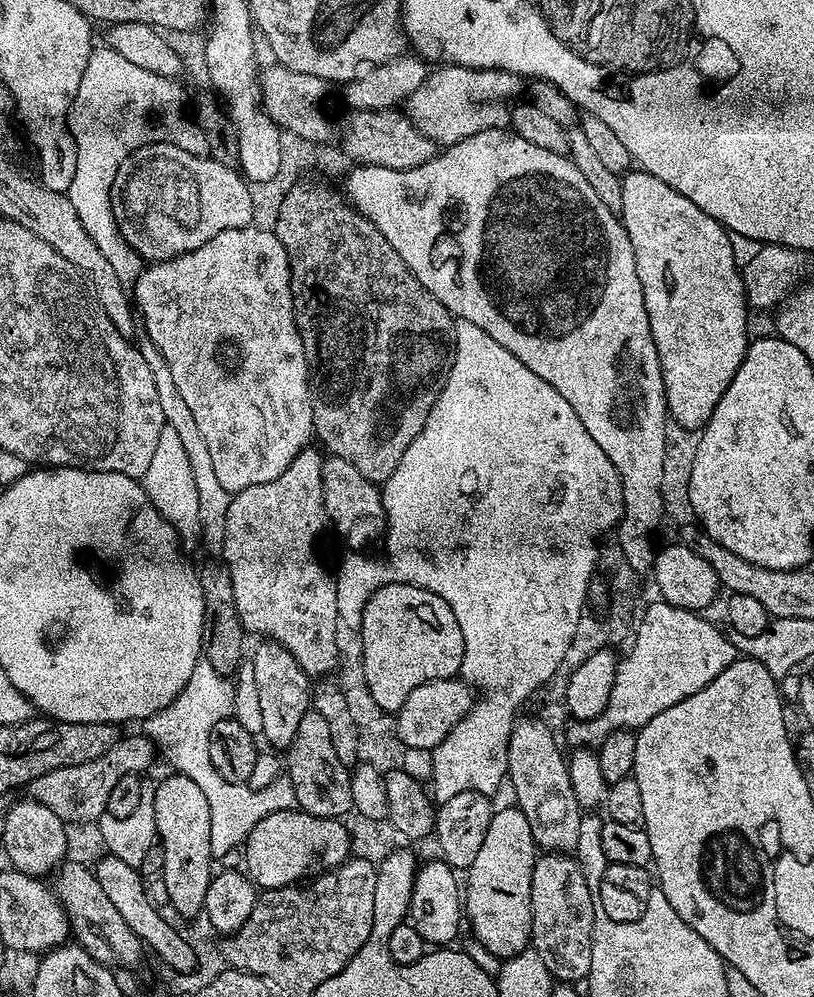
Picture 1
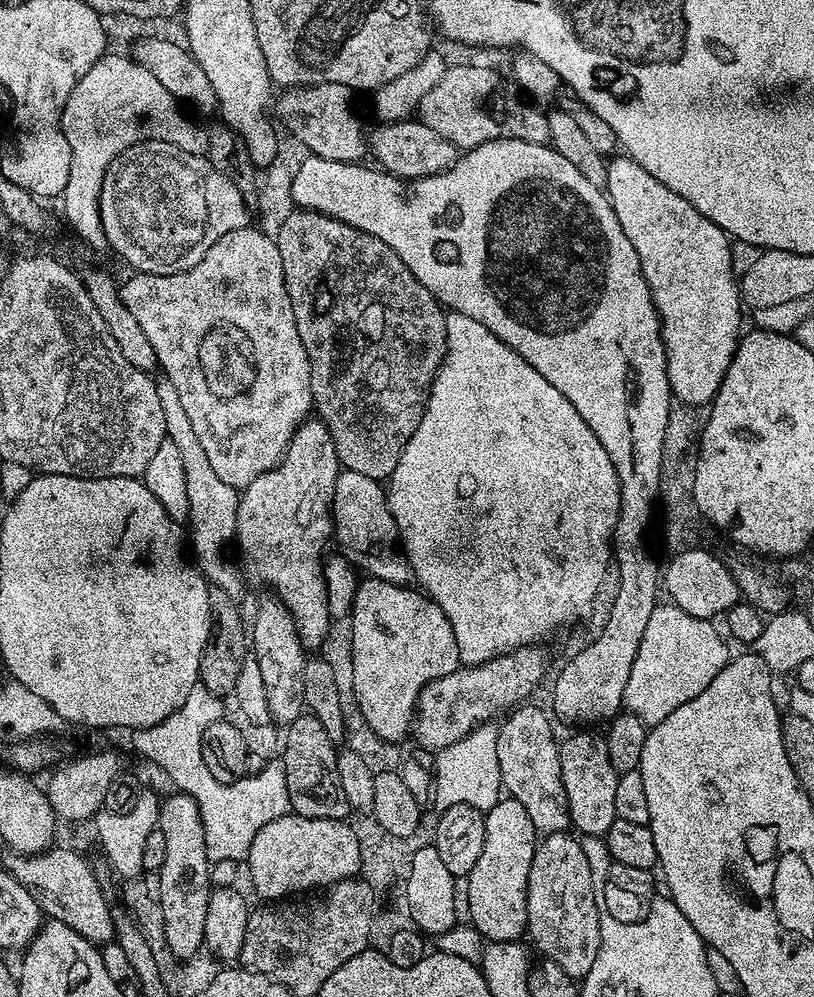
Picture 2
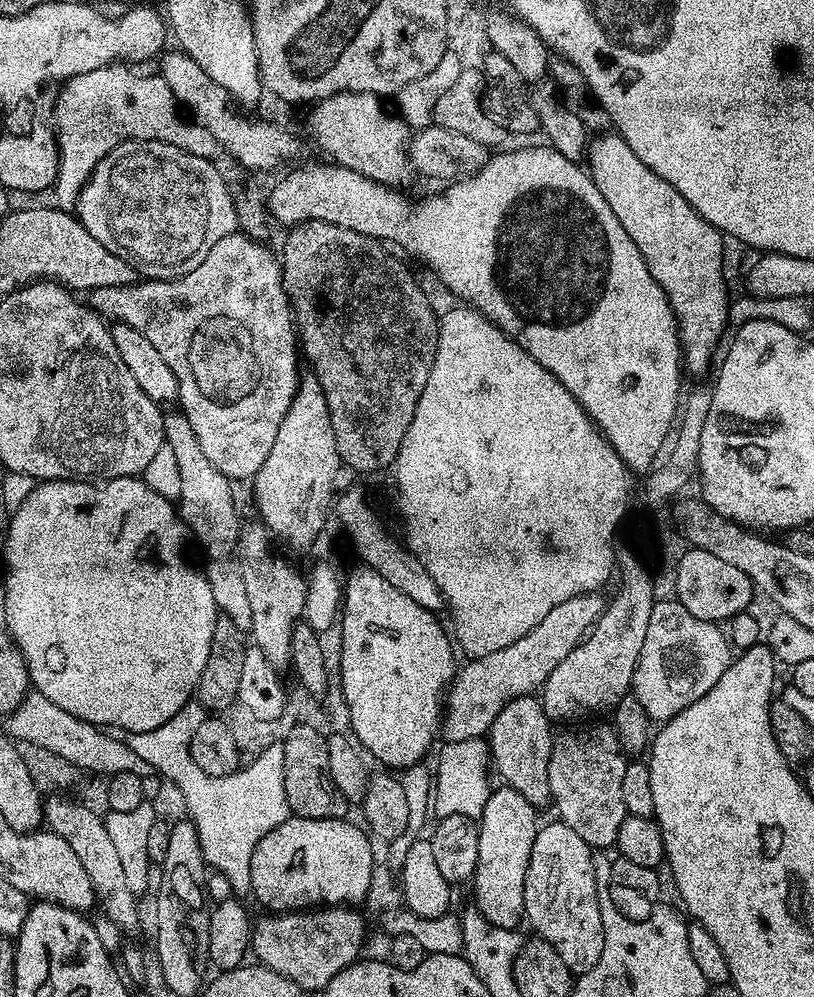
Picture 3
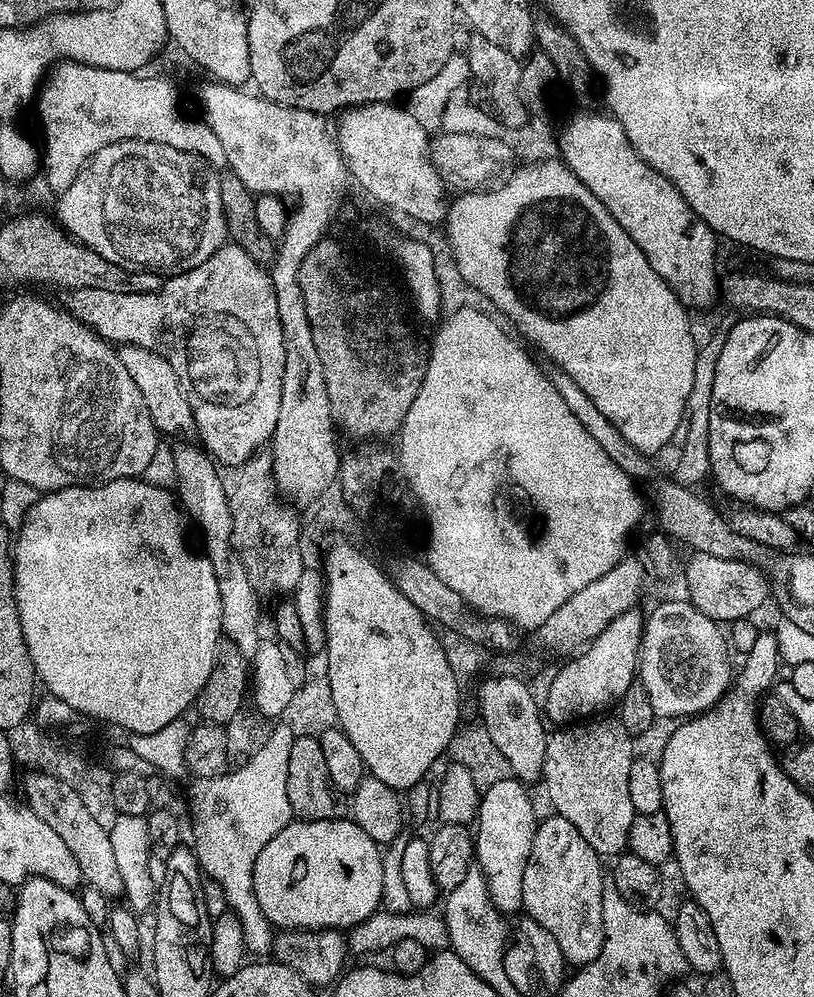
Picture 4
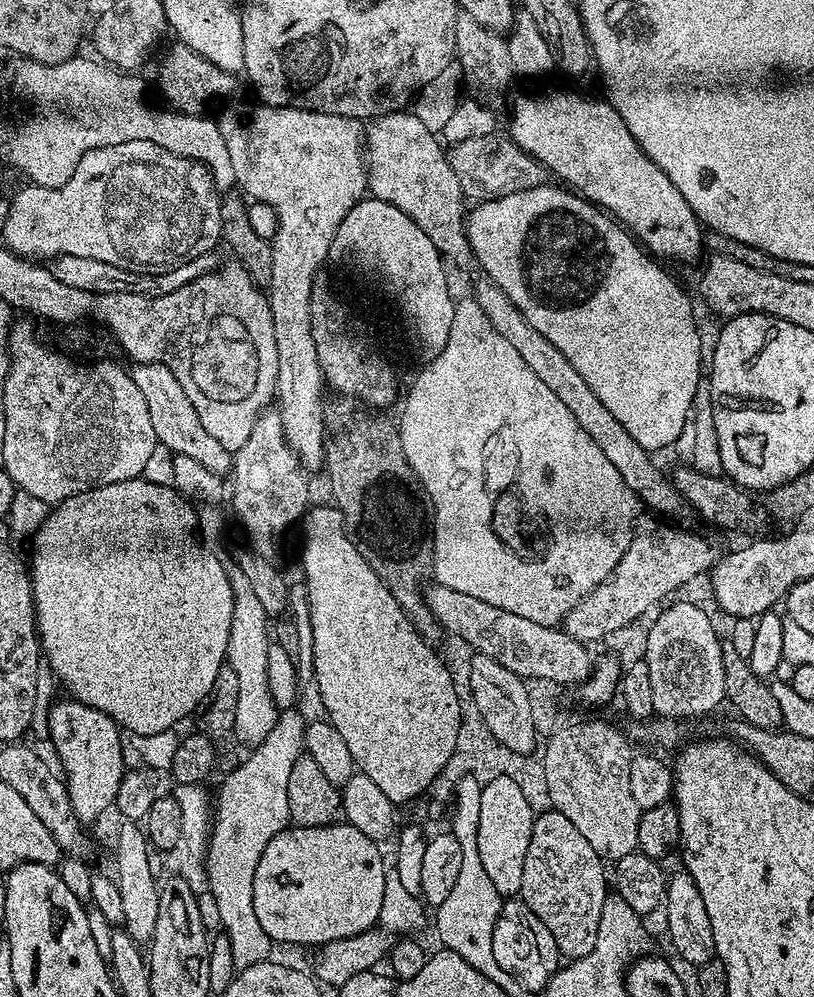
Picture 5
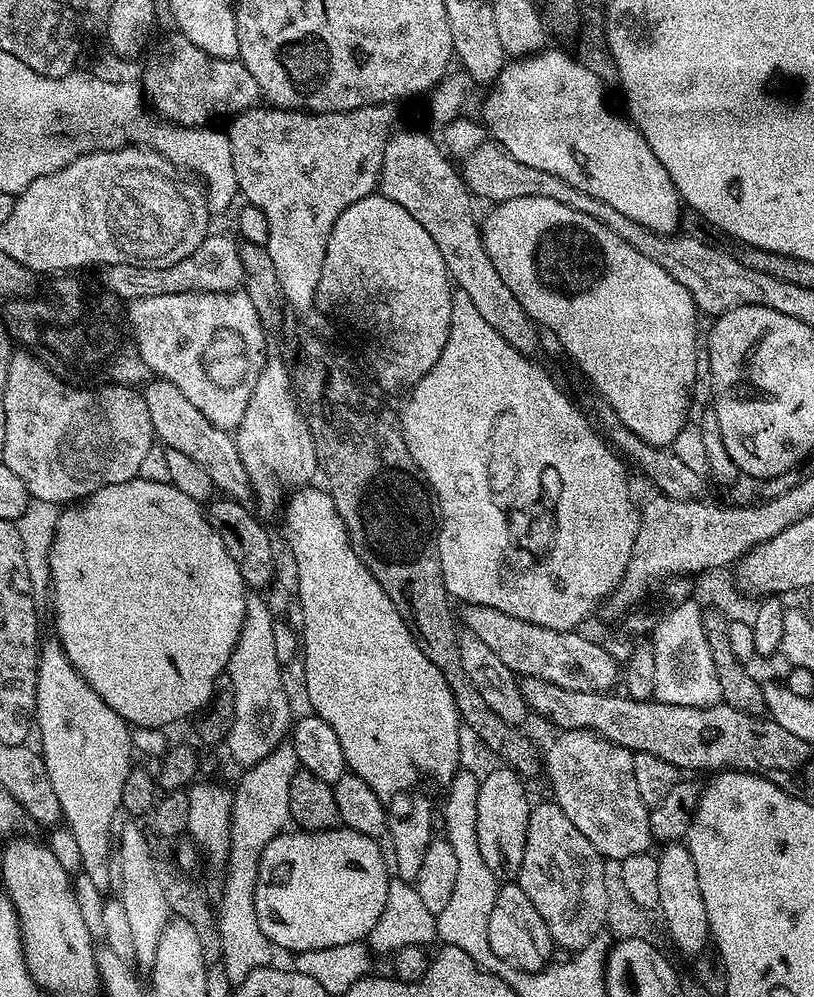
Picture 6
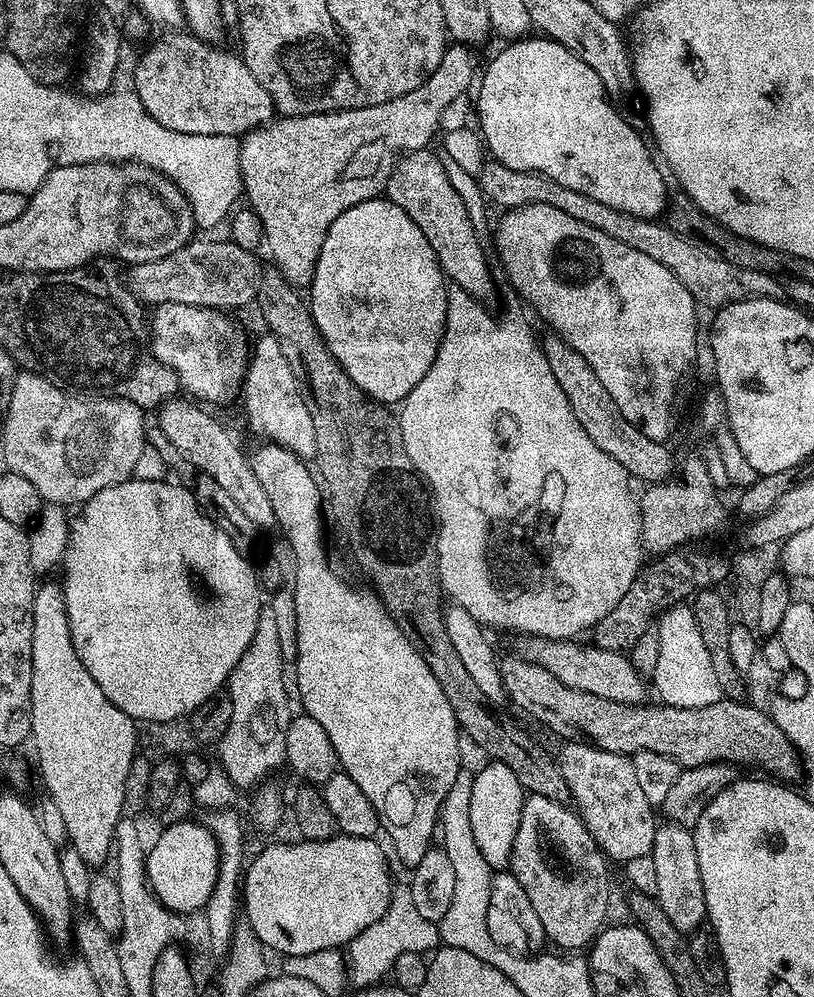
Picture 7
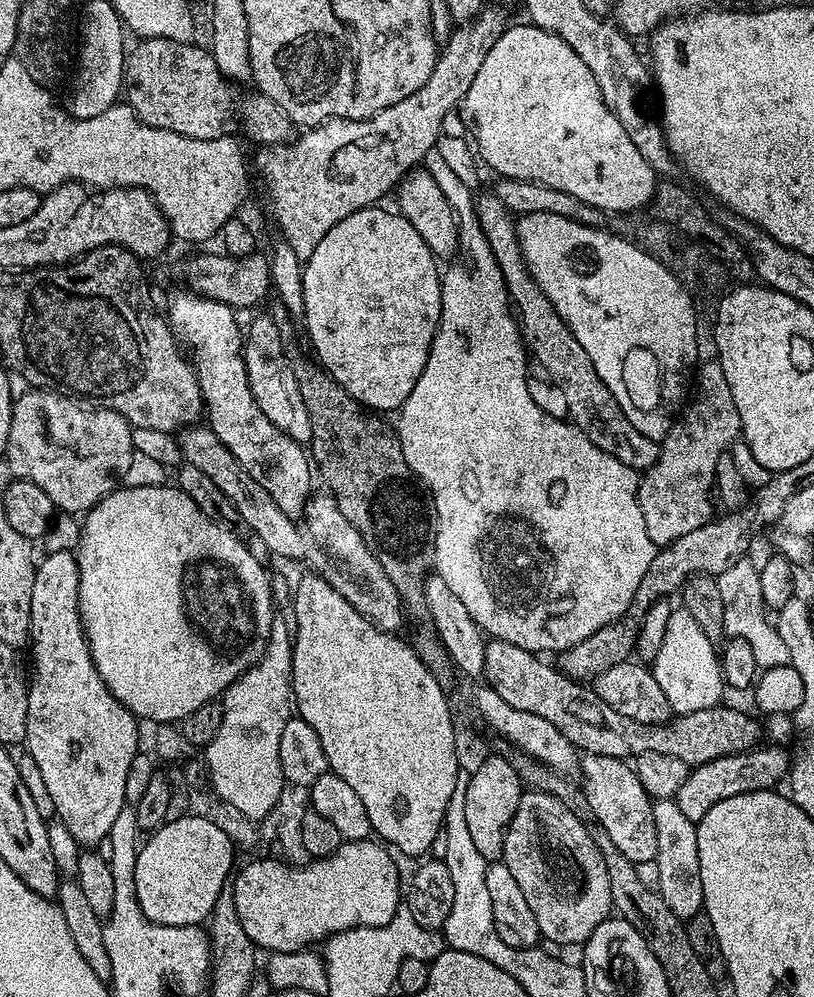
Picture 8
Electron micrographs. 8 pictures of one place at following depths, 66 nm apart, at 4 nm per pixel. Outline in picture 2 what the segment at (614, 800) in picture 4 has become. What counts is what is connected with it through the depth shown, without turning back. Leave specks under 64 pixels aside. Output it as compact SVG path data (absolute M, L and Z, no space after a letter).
M576 730L573 736L563 737L562 743L560 744L560 765L562 766L562 786L566 790L566 798L568 799L568 819L570 821L571 827L575 829L577 833L585 832L588 836L600 836L603 837L610 830L610 826L617 820L615 806L614 806L614 794L617 793L617 787L619 782L619 775L614 770L614 766L610 762L610 754L606 750L606 742L604 741L604 736L598 734L595 736L595 731L592 730Z

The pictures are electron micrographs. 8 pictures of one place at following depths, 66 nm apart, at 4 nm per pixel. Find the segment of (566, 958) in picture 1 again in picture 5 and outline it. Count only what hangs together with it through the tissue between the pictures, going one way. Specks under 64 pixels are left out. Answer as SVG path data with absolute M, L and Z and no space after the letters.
M551 810L549 812L539 813L533 819L532 833L530 834L530 846L526 846L526 858L522 866L522 886L518 893L519 899L526 902L526 906L530 906L530 910L534 910L534 914L538 914L538 918L542 918L546 930L550 930L550 934L554 934L554 942L558 942L558 950L561 957L575 958L578 956L588 956L590 950L594 950L594 942L598 942L598 922L602 918L602 906L606 902L606 898L610 895L610 880L606 875L605 861L594 850L594 846L590 846L590 842L586 842L586 838L582 838L580 831L574 826L574 822L570 822L570 818L566 818L566 814Z

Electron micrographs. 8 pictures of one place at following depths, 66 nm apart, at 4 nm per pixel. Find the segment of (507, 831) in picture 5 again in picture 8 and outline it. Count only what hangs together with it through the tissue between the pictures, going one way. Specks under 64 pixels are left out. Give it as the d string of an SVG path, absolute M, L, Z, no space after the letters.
M488 756L477 768L471 769L472 777L466 786L466 826L478 854L489 862L496 862L504 855L504 829L510 826L514 810L522 795L522 783L511 759L504 756Z

